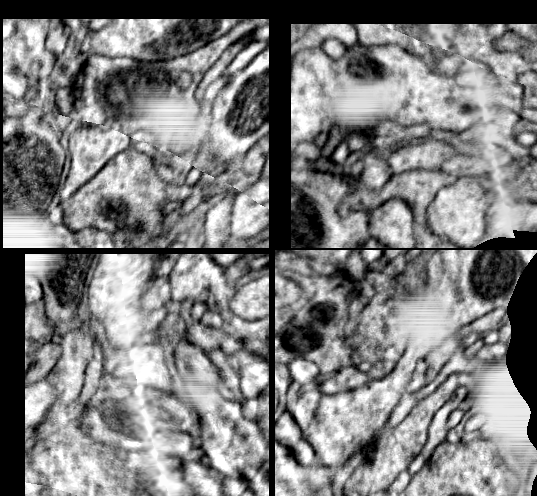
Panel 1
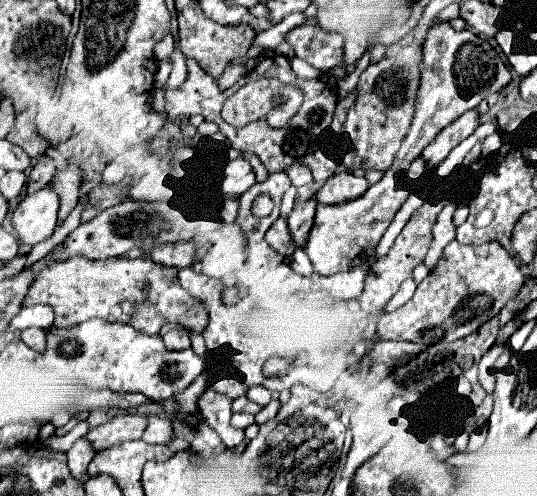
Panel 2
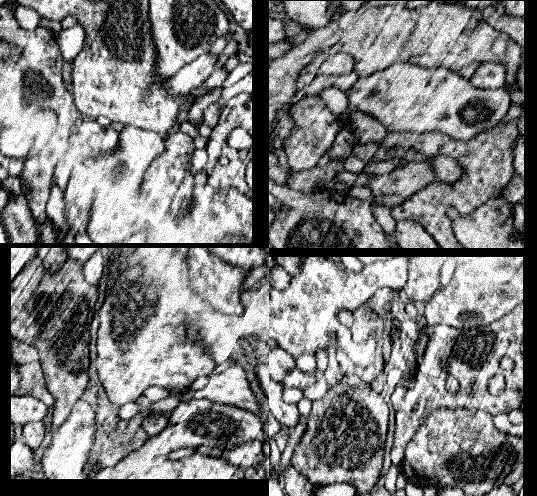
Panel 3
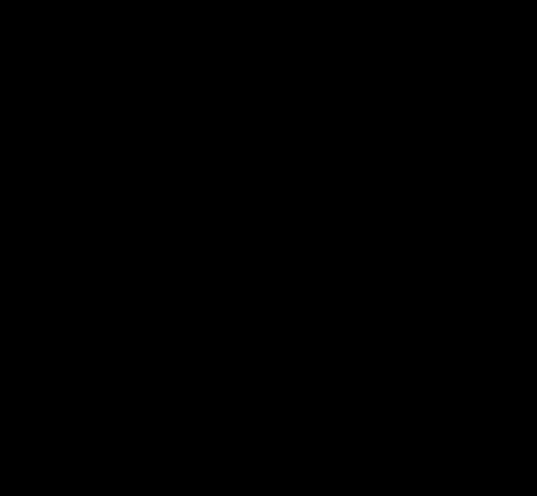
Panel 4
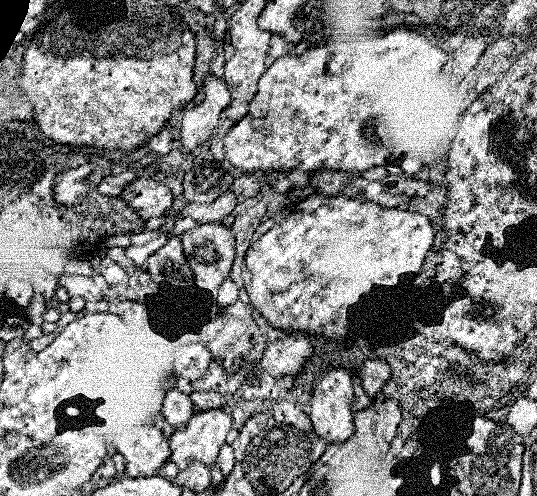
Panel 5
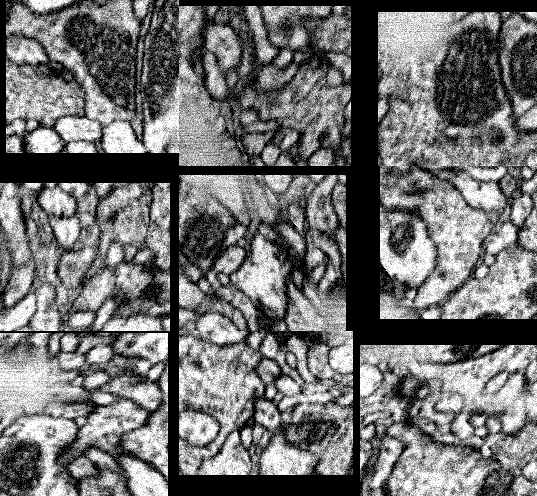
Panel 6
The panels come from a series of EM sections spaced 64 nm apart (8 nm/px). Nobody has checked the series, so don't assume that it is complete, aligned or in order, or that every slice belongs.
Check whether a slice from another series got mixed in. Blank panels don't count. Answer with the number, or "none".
5

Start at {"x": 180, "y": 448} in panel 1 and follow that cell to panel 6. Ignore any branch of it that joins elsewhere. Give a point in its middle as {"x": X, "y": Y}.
{"x": 228, "y": 263}

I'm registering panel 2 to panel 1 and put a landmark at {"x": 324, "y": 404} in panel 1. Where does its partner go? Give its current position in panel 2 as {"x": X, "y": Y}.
{"x": 319, "y": 213}

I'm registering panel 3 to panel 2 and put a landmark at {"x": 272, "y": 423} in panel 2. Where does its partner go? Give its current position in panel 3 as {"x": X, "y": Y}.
{"x": 320, "y": 402}

